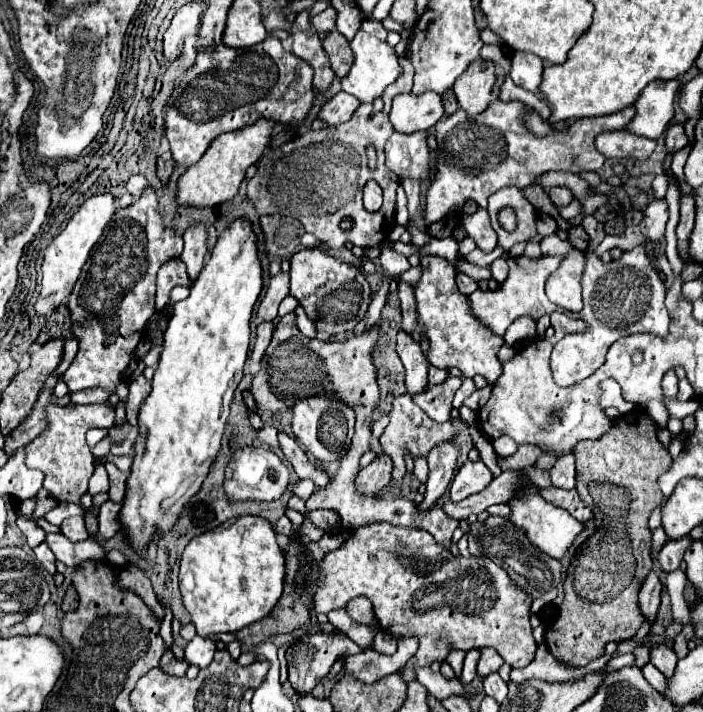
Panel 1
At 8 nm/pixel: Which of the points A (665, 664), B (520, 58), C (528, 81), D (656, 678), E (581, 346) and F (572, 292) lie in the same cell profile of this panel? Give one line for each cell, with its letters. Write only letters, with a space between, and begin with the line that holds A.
A
B C
D
E
F

